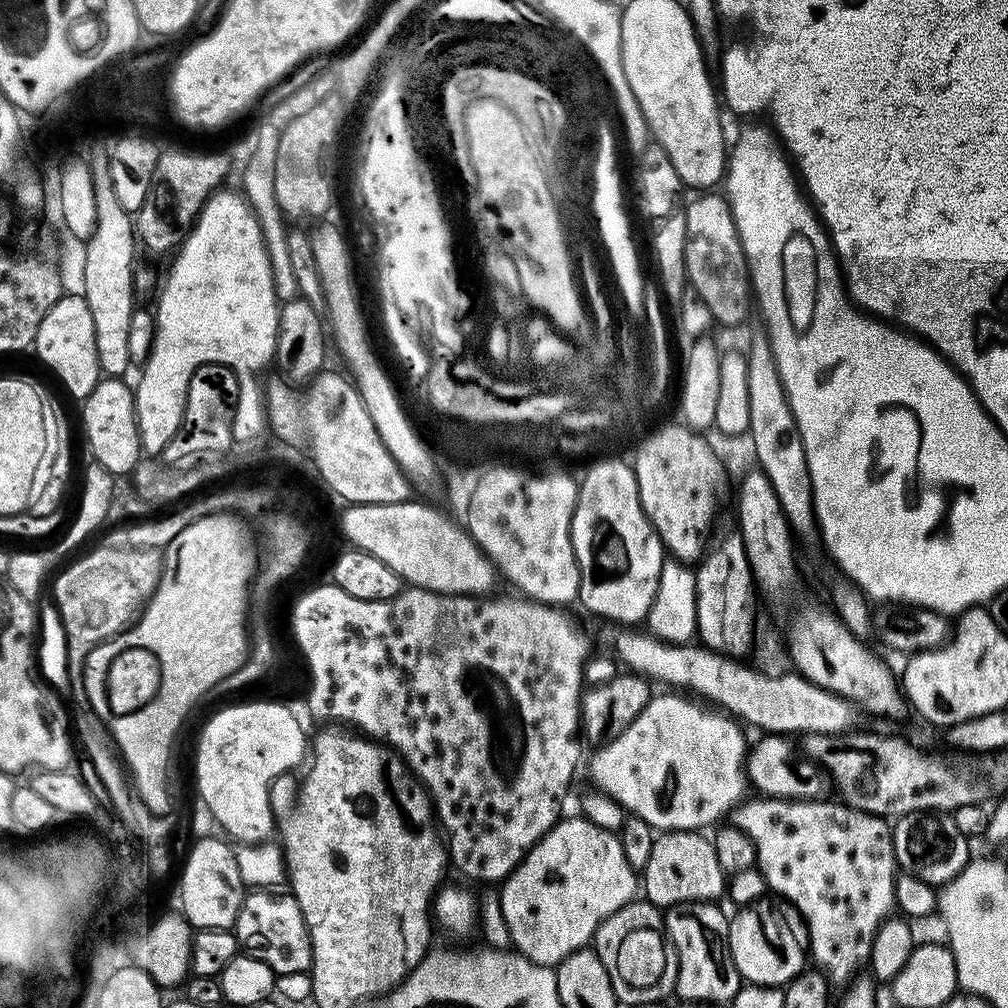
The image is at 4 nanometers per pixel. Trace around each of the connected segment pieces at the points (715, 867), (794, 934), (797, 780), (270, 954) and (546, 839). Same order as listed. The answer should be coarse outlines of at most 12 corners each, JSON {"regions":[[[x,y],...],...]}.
{"regions":[[[661,831],[642,896],[661,910],[716,902],[726,875],[699,831]],[[787,900],[728,921],[741,981],[786,986],[805,971],[806,929]],[[764,734],[746,780],[764,798],[815,800],[829,781],[784,734]],[[252,890],[237,945],[276,976],[308,972],[312,943],[290,894]],[[557,820],[502,884],[512,948],[555,966],[638,892],[615,831]]]}

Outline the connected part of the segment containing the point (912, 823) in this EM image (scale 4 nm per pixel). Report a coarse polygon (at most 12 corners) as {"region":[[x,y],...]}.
{"region":[[931,813],[892,826],[897,867],[931,886],[970,861],[953,819]]}

